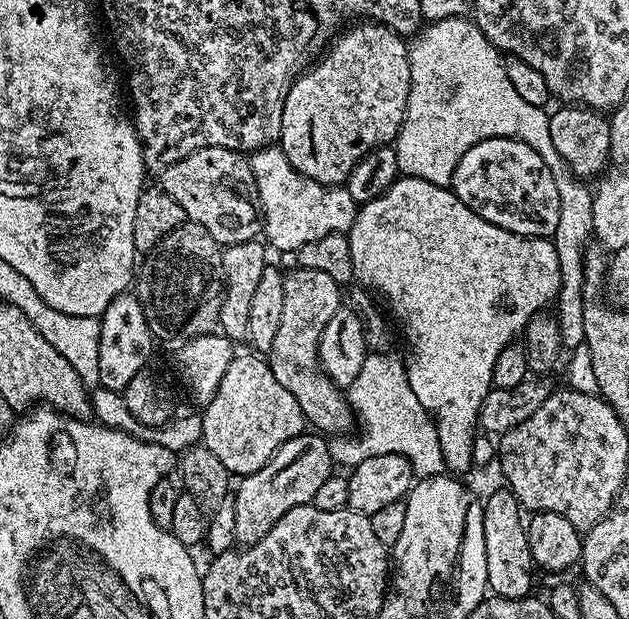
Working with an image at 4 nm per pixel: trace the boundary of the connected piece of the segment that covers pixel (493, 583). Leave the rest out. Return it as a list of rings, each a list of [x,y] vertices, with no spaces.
[[[500,488],[483,502],[485,520],[485,572],[488,591],[496,598],[526,598],[532,593],[531,570],[536,564],[531,559],[524,511],[513,491]]]

